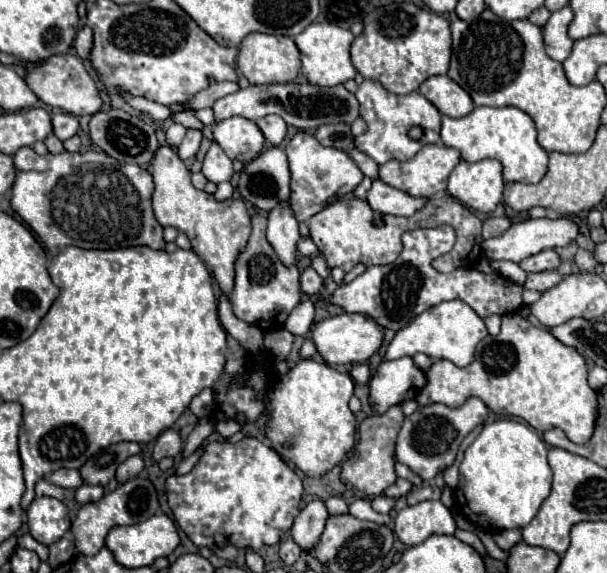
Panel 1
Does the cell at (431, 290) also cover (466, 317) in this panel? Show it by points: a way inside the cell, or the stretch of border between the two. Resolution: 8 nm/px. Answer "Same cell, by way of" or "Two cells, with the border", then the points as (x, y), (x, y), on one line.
Two cells, with the border (396, 332), (412, 323), (421, 313), (428, 311), (431, 307), (436, 307), (445, 301), (455, 299), (465, 301), (479, 317), (484, 318)

